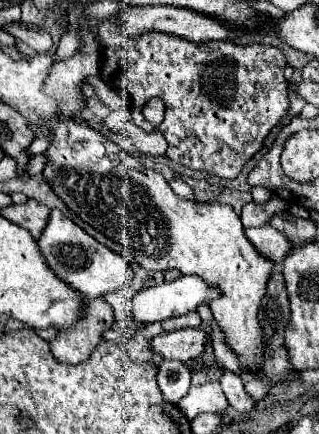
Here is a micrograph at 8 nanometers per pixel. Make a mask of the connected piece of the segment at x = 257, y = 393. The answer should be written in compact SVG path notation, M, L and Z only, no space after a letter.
M249 378L249 382L245 384L245 390L255 398L255 400L261 400L267 390L269 390L269 382L267 380L259 380L259 378Z

